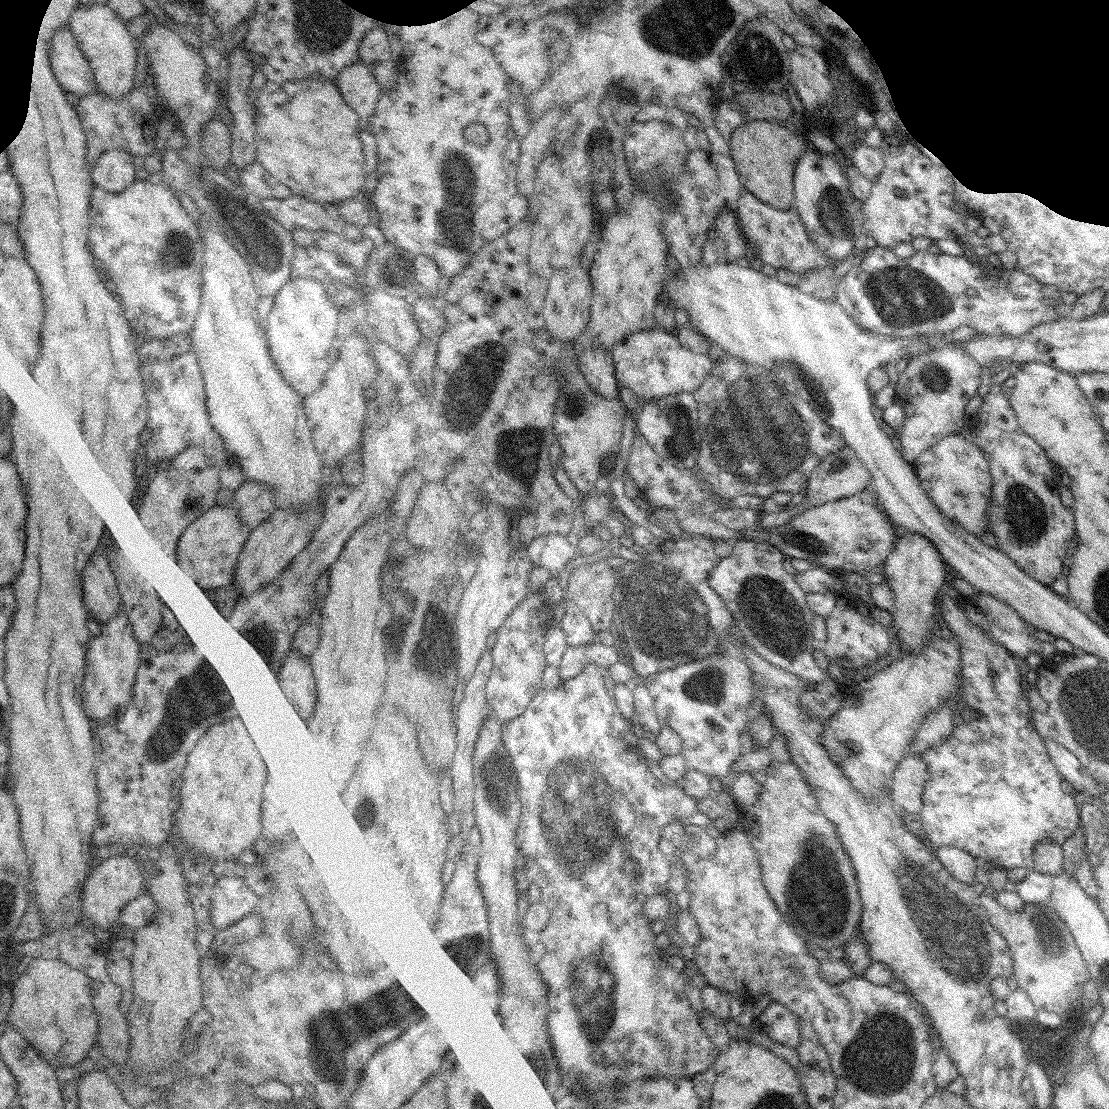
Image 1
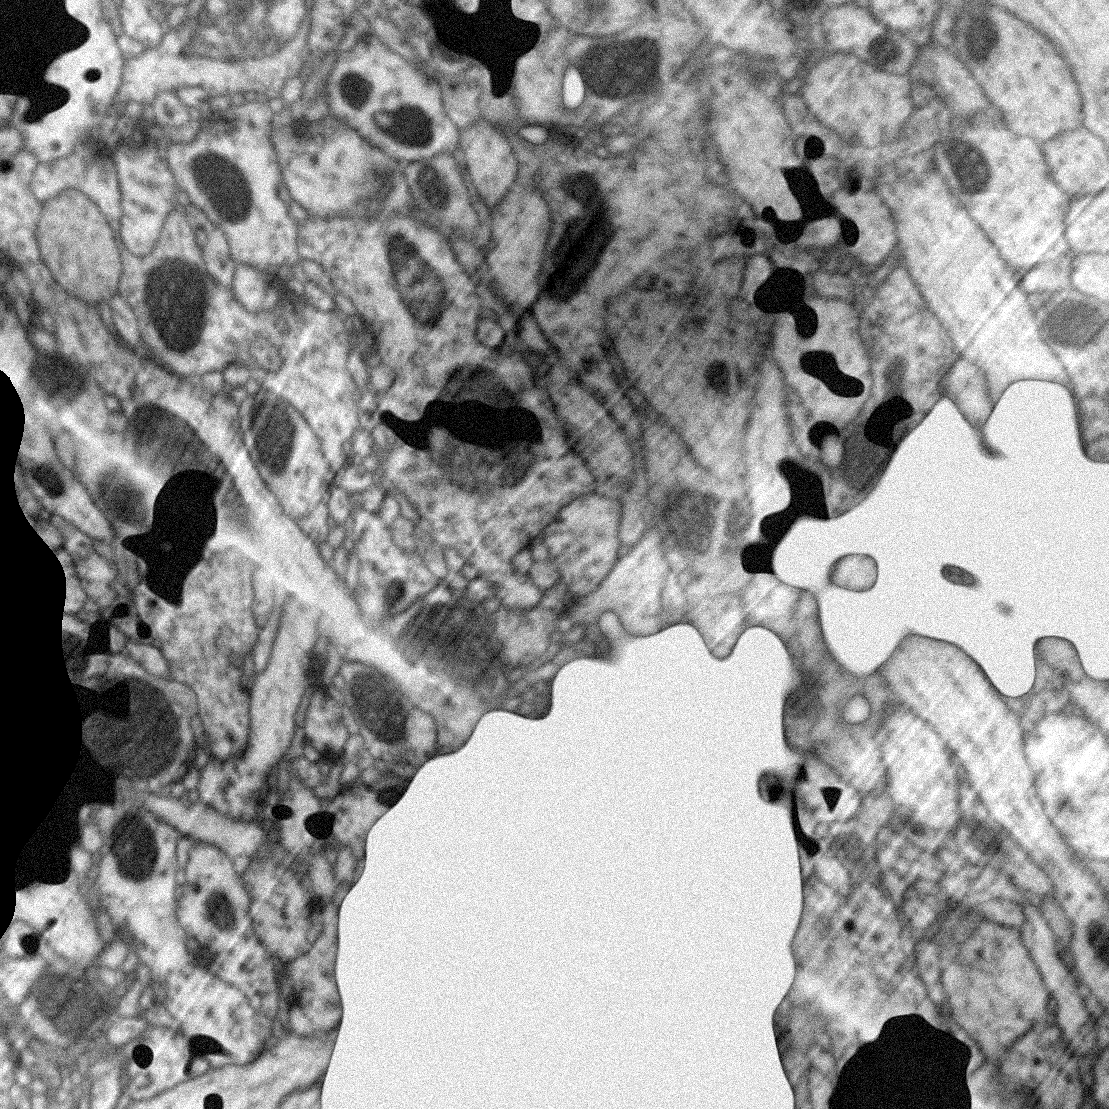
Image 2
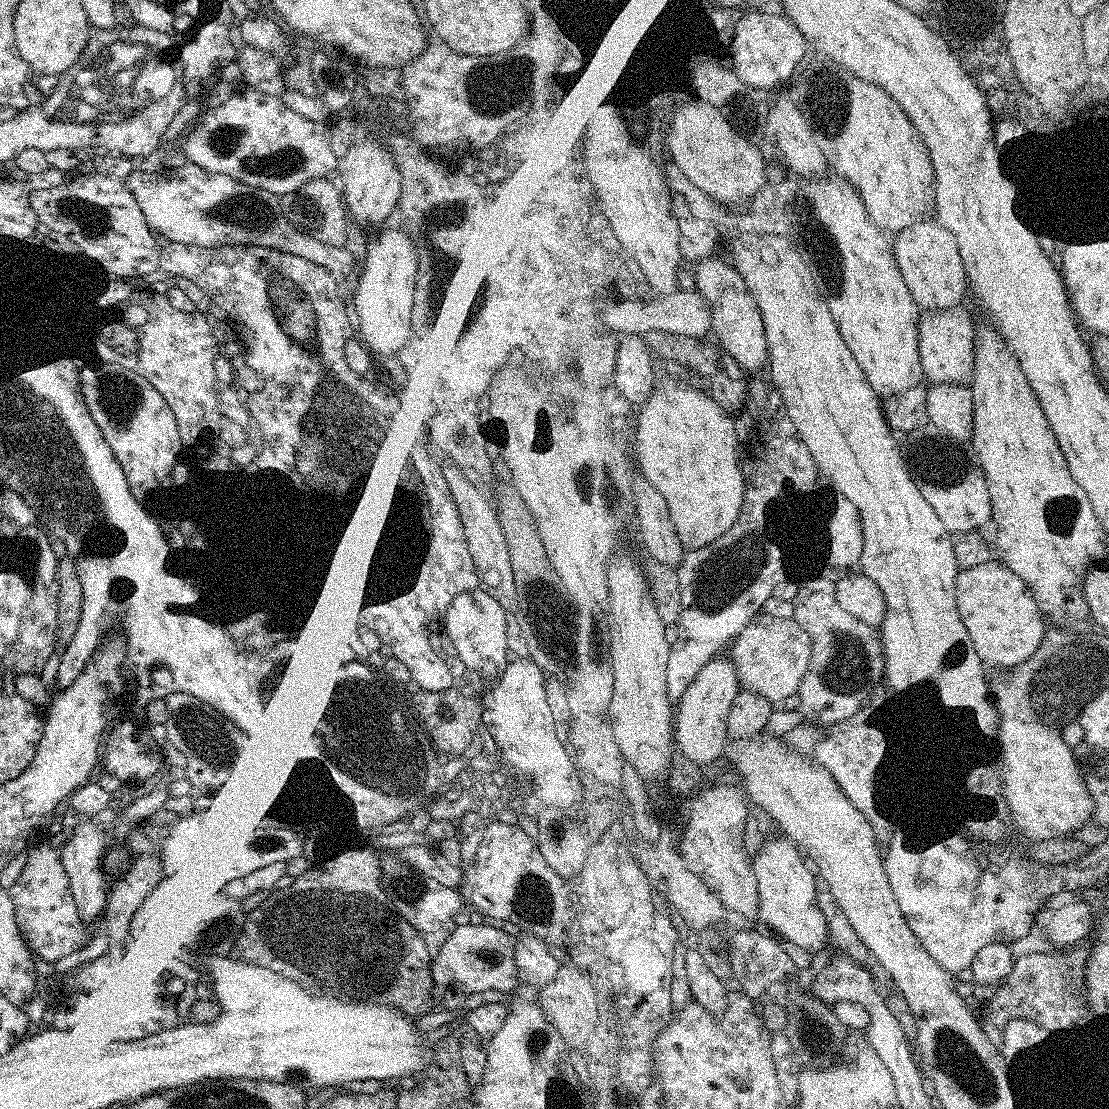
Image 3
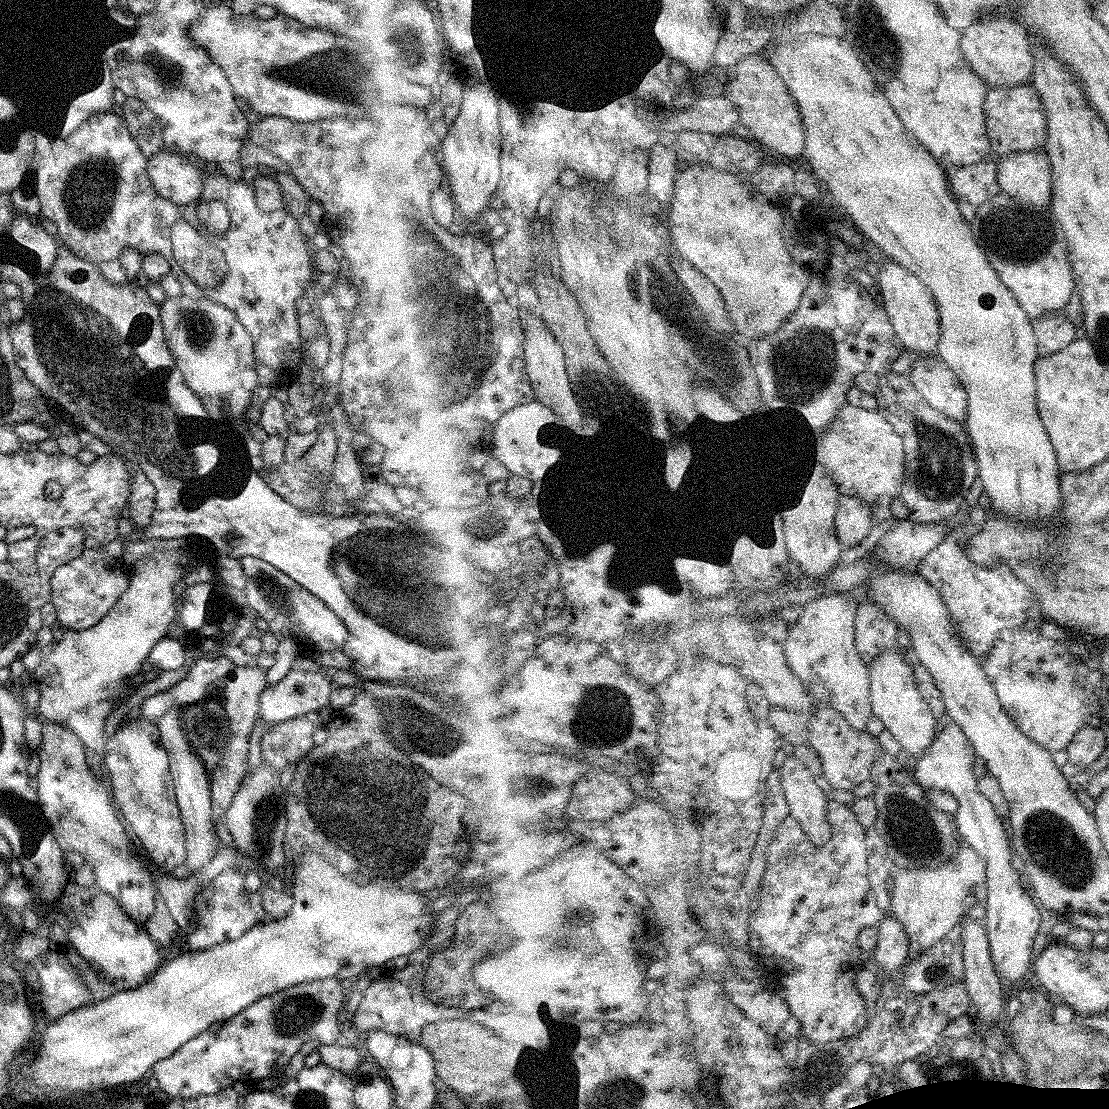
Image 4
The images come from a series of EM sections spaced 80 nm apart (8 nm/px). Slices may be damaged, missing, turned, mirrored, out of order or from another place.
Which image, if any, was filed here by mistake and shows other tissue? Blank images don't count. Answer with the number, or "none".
none

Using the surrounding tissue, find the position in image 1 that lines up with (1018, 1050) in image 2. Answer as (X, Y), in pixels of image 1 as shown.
(308, 64)

